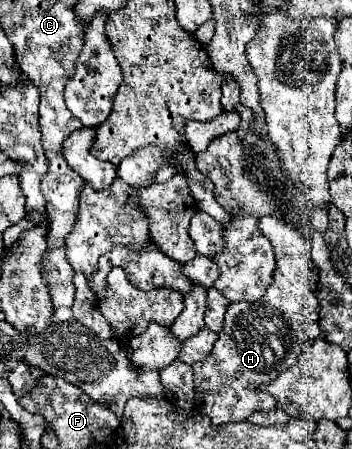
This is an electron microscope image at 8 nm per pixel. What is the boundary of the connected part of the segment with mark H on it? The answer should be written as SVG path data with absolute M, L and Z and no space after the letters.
M269 215L259 219L263 235L271 241L277 269L267 293L255 303L231 303L225 313L225 323L213 353L207 361L195 363L195 407L209 415L213 425L245 421L257 409L267 411L277 407L277 401L267 393L257 393L249 385L275 381L279 373L289 369L297 357L321 335L317 325L317 269L311 259L311 247L283 219Z

